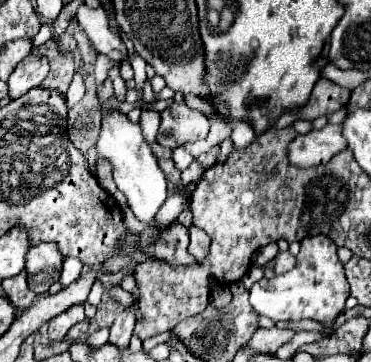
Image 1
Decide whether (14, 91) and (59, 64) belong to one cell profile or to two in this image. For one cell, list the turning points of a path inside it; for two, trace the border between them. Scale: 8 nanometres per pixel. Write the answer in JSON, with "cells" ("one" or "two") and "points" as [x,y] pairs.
{"cells":"two","points":[[31,54],[47,57],[50,64],[48,75],[46,75],[40,87]]}

